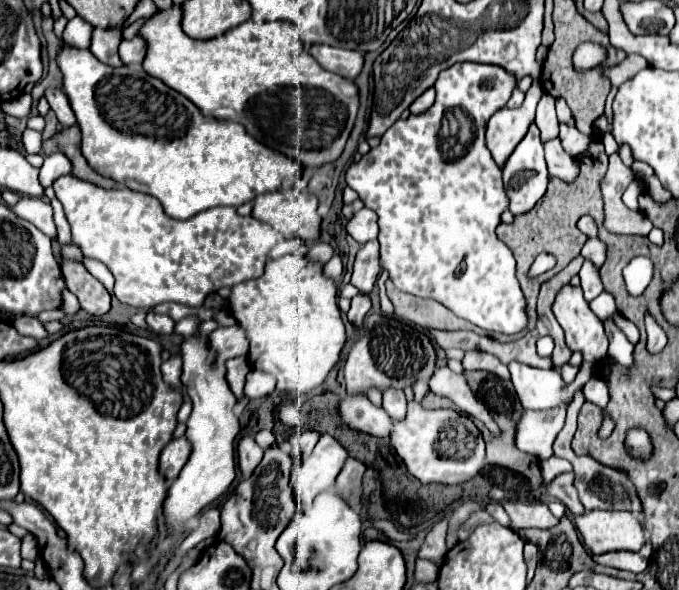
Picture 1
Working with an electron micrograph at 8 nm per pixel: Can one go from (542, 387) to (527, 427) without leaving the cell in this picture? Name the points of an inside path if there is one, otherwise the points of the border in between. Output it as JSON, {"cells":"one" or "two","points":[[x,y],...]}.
{"cells":"two","points":[[523,409],[538,411],[554,409],[563,404],[567,405]]}

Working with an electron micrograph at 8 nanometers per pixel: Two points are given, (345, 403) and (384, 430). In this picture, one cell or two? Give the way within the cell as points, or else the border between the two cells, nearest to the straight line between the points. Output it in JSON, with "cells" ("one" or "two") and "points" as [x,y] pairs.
{"cells":"one","points":[[376,415]]}

